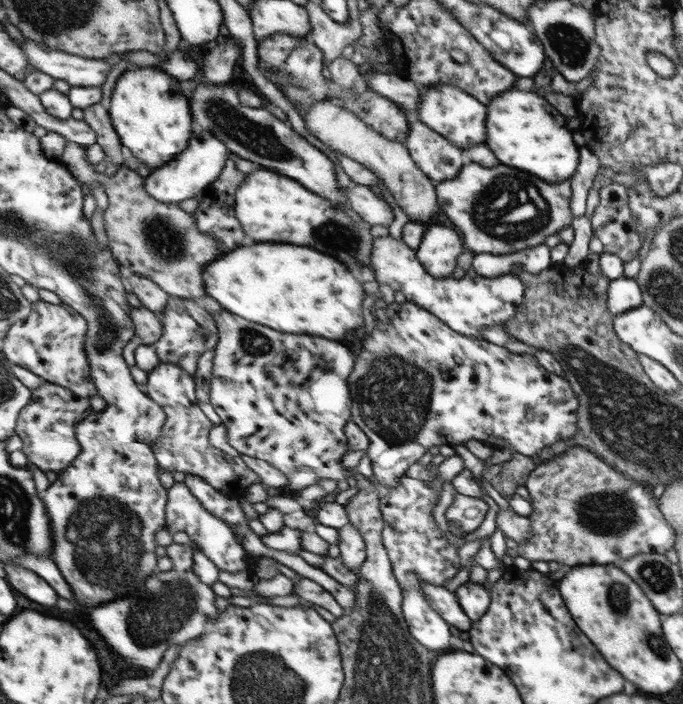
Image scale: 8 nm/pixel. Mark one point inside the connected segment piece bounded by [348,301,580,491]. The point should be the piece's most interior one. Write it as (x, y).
(417, 384)

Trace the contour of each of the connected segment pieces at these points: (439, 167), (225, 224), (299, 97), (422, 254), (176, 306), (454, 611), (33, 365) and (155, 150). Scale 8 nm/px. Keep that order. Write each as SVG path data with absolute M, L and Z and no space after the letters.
M420 120L410 122L405 145L413 160L432 180L456 178L465 166L462 163L463 150Z
M231 153L220 178L205 188L202 192L204 202L201 199L199 207L193 212L194 216L197 217L197 227L203 233L217 237L219 241L222 241L223 245L226 244L228 250L234 250L236 246L254 244L252 238L244 234L244 230L242 230L242 226L238 222L239 217L236 216L236 194L244 184L246 176L250 176L250 172L257 171L259 169L258 166L254 161L246 160L245 157Z
M276 34L270 39L262 39L257 43L257 55L259 64L271 66L280 74L289 74L289 76L293 76L297 82L301 82L292 88L279 88L282 94L294 105L294 108L299 113L300 110L298 110L298 108L312 107L314 103L320 103L326 100L328 81L322 75L324 55L310 38L298 38L292 35Z
M438 222L428 225L420 246L415 249L421 264L433 276L448 278L456 268L456 260L462 254L462 240L456 230L438 226Z
M172 296L164 313L160 314L162 322L162 337L153 344L153 348L161 363L171 363L181 366L186 373L194 375L201 354L214 351L218 343L218 330L214 322L214 315L205 310L203 305L193 299L182 299Z
M422 583L426 599L442 617L453 624L459 631L469 631L472 621L462 610L456 595L444 586Z
M40 301L34 303L34 311L27 320L18 321L13 324L2 347L15 365L32 370L32 372L38 374L38 376L44 378L47 382L70 388L70 390L77 392L80 396L92 397L99 394L99 388L96 385L96 381L94 381L92 363L90 363L88 352L86 352L86 348L88 348L88 345L86 345L88 335L88 320L78 310L75 310L73 306L66 305L65 303L56 305Z
M154 67L129 68L119 77L112 94L110 112L123 144L151 170L170 163L192 140L192 116L188 100L176 78Z

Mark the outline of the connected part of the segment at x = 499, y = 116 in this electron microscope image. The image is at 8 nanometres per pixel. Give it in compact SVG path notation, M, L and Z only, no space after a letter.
M511 88L509 91L498 95L498 100L488 106L490 108L490 136L488 136L488 148L494 152L494 156L514 168L522 168L524 172L536 174L538 178L549 181L550 184L564 182L572 178L580 166L581 154L578 154L578 147L572 140L572 132L566 128L566 118L556 109L556 114L552 112L552 106L540 98L538 94L532 92L520 91L517 88Z

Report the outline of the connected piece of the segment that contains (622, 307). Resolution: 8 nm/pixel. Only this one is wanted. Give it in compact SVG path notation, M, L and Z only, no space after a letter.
M635 278L610 279L609 306L614 316L633 311L643 305L642 291Z

